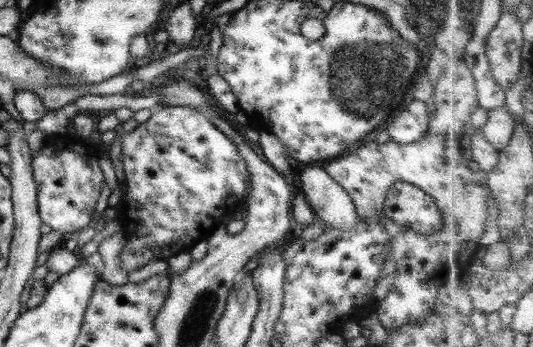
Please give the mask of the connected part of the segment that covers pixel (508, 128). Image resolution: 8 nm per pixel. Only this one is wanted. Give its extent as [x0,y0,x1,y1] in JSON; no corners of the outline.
[483,108,517,152]

